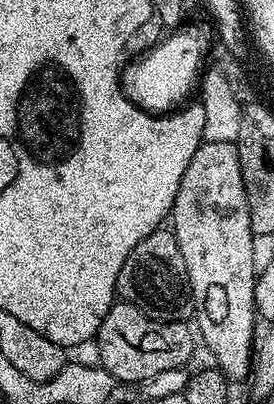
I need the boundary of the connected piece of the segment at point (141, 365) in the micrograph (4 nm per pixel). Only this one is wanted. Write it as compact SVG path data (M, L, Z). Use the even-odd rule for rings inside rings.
M116 302L99 325L99 360L104 372L116 381L139 384L151 381L155 376L184 367L191 356L191 332L183 322L155 320L146 316L140 308L126 302Z

